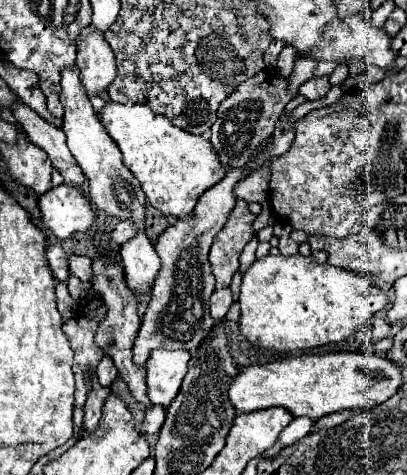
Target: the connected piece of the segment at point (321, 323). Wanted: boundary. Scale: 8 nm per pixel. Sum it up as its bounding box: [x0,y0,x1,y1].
[240,256,388,352]

